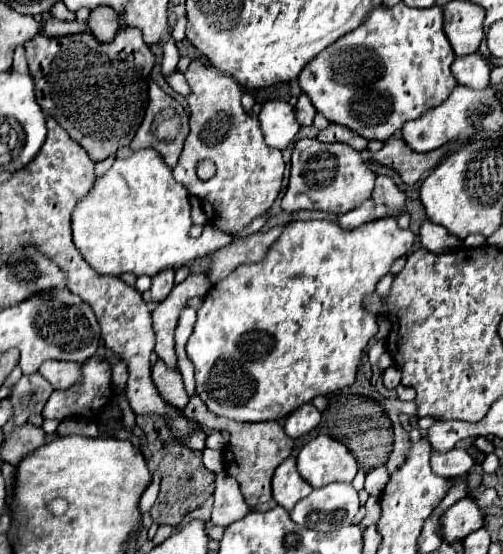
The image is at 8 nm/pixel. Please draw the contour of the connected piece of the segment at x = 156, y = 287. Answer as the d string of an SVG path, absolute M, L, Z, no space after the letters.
M161 273L161 277L153 277L151 285L151 303L161 303L173 289L173 275L175 273Z

